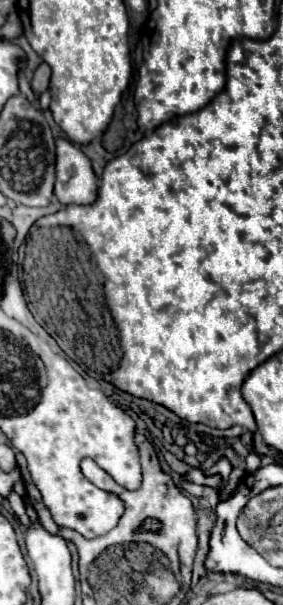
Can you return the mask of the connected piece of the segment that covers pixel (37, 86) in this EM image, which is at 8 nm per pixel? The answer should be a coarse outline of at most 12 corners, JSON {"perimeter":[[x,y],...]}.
{"perimeter":[[46,62],[34,70],[32,90],[48,90],[50,66]]}

